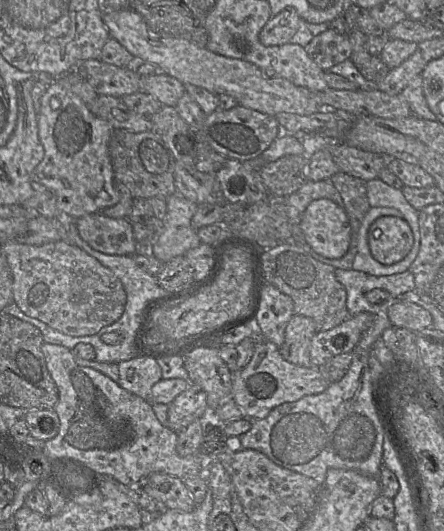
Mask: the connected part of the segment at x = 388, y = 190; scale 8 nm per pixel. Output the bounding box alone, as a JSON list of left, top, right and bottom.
[367,178,420,269]

